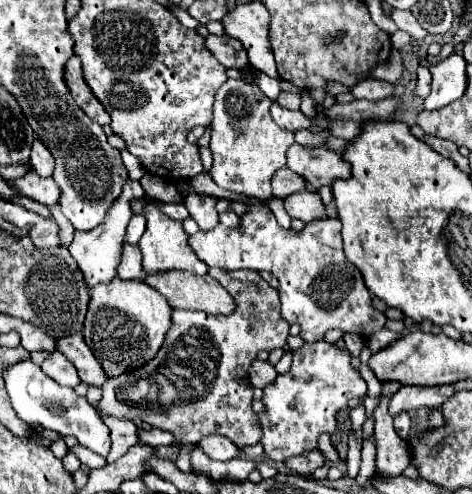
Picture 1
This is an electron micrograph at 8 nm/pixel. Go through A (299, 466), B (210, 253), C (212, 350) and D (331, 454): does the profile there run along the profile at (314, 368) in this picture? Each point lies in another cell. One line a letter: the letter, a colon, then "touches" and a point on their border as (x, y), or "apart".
A: touches (301, 455)
B: touches (314, 341)
C: touches (259, 426)
D: touches (318, 439)

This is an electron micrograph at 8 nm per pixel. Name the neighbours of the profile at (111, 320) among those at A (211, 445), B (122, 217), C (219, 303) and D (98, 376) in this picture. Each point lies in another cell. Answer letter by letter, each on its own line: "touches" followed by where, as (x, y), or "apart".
A: apart
B: touches (103, 282)
C: touches (158, 291)
D: touches (94, 355)

